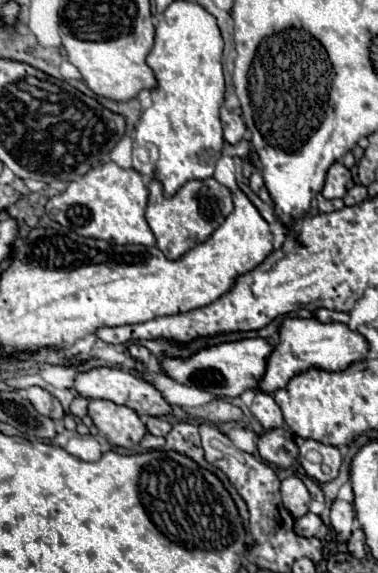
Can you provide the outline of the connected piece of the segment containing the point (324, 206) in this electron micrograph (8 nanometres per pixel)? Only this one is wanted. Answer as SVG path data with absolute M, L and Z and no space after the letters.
M318 194L316 200L318 200L318 210L320 212L334 212L334 210L344 208L344 202L340 198L338 200L326 200L326 198L322 198L322 194Z

